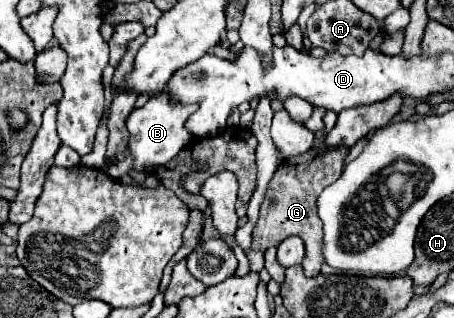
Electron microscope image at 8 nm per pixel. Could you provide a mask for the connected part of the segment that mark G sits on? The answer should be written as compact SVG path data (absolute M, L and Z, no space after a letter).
M317 133L317 147L313 151L307 151L305 155L299 155L297 159L285 159L273 179L267 185L265 199L259 207L259 219L253 227L253 249L247 253L249 269L259 273L263 269L263 253L269 247L277 247L283 239L297 235L305 244L305 257L301 263L307 277L319 275L323 265L321 259L321 219L317 215L317 197L319 193L337 181L337 177L343 171L343 159L349 153L345 147L341 149L325 149L323 147L325 135Z

